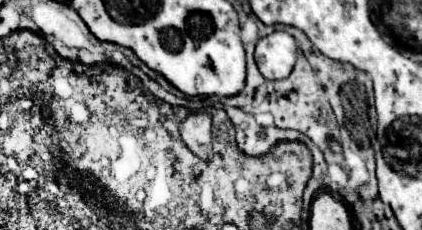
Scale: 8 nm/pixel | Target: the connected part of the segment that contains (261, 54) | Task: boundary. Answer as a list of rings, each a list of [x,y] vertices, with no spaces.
[[[274,31],[258,41],[254,57],[256,65],[266,79],[284,79],[296,63],[296,41],[286,31]]]

